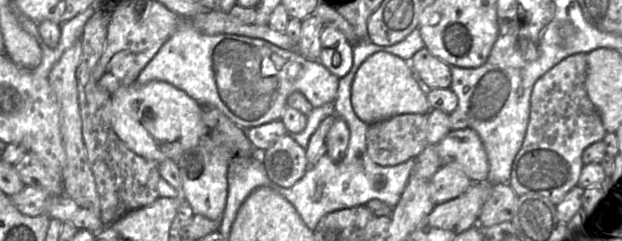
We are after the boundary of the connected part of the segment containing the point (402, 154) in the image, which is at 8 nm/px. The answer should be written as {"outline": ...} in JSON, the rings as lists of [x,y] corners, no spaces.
{"outline":[[[402,114],[369,125],[367,153],[380,166],[395,166],[416,158],[429,144],[428,114]]]}

